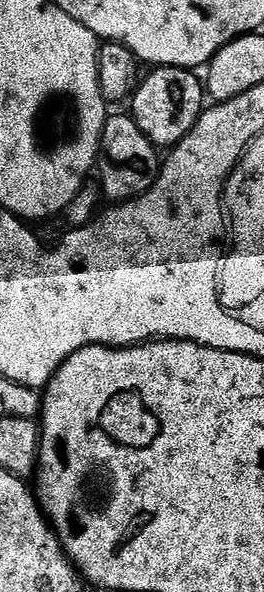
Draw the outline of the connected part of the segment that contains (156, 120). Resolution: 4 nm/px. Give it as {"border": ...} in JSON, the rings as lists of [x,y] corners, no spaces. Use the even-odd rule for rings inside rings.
{"border":[[[153,67],[152,72],[137,83],[130,101],[130,115],[138,122],[142,134],[160,150],[171,150],[176,147],[186,134],[198,122],[206,107],[206,88],[196,77],[195,71],[186,68]]]}

